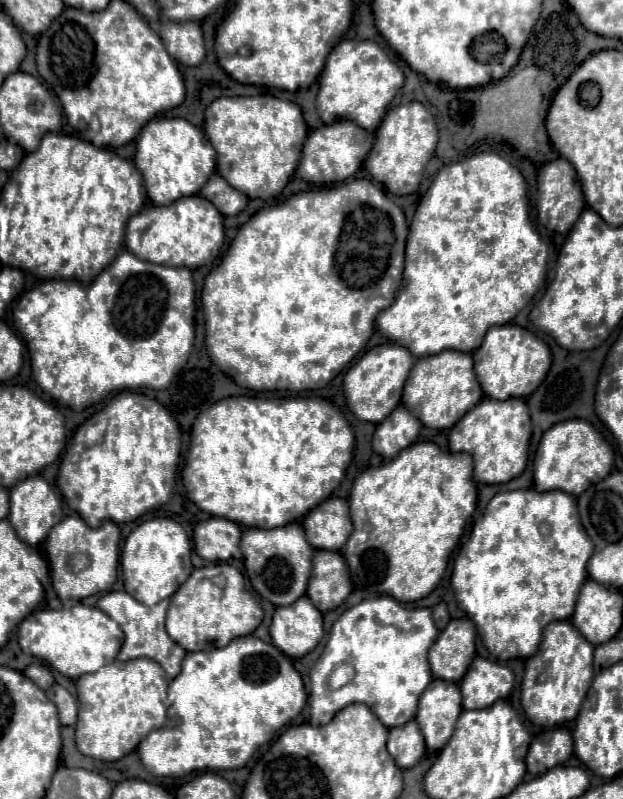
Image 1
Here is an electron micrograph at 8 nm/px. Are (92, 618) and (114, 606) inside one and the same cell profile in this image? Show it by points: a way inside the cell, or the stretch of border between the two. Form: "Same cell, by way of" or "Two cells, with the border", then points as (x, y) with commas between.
Two cells, with the border (97, 607), (104, 614), (112, 618), (112, 620), (115, 620), (120, 625), (122, 632), (124, 632), (125, 638), (118, 654)

